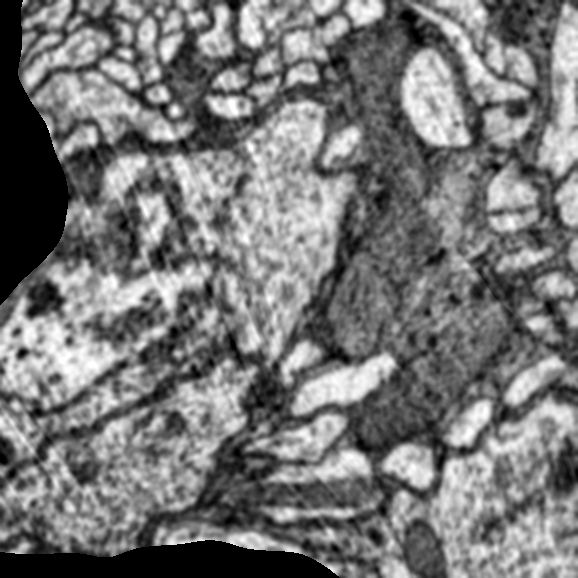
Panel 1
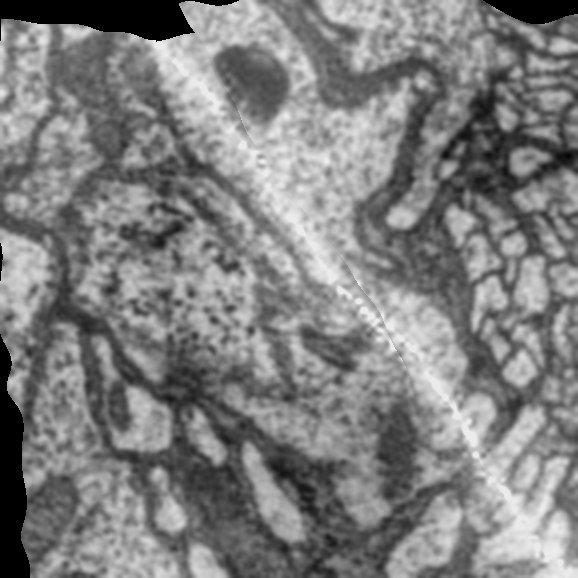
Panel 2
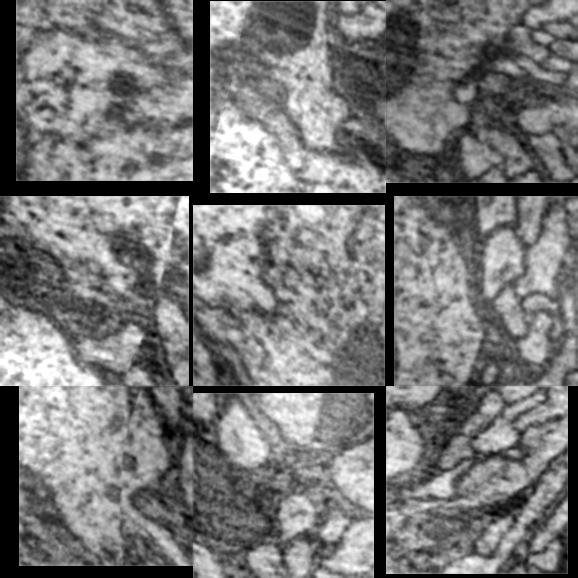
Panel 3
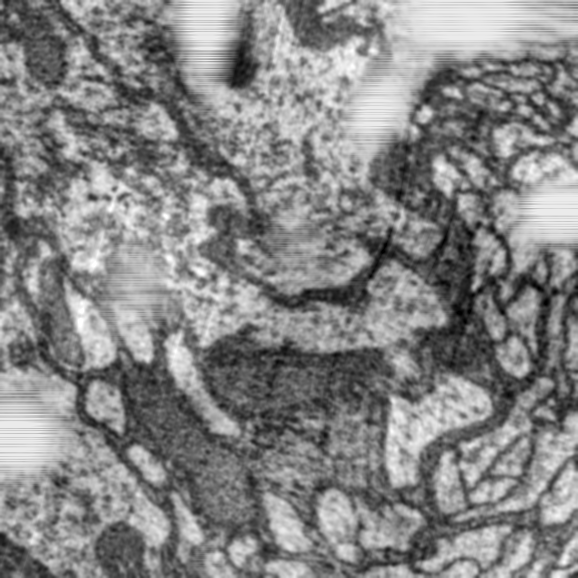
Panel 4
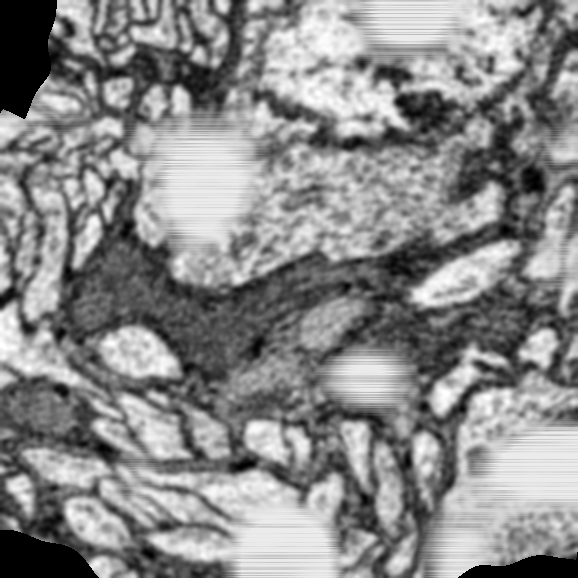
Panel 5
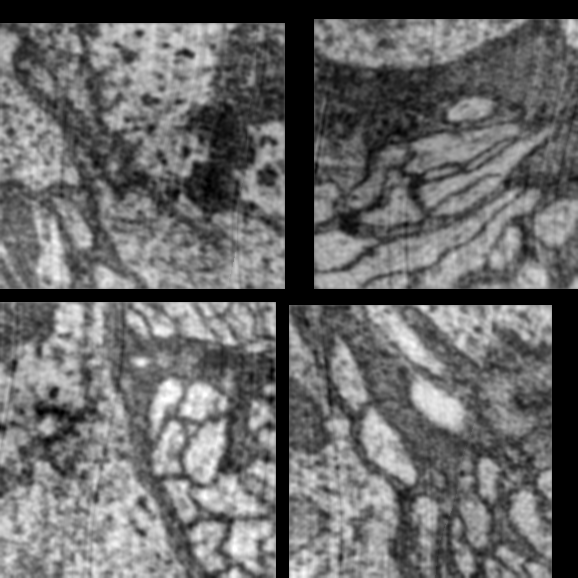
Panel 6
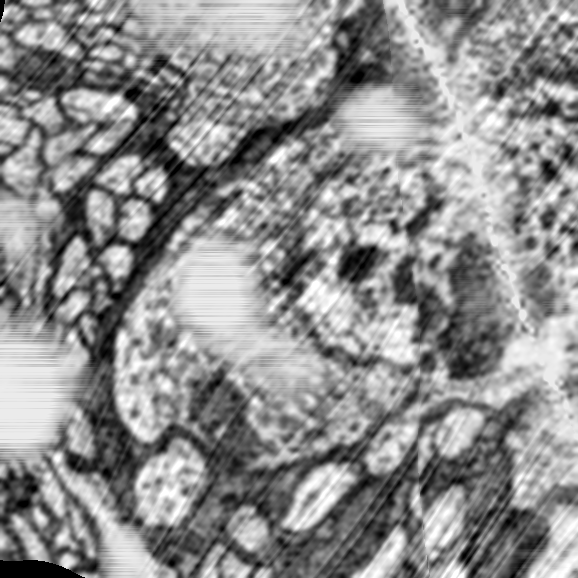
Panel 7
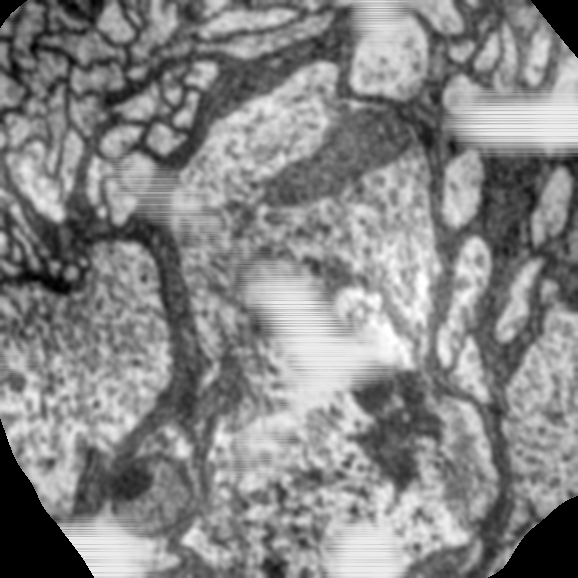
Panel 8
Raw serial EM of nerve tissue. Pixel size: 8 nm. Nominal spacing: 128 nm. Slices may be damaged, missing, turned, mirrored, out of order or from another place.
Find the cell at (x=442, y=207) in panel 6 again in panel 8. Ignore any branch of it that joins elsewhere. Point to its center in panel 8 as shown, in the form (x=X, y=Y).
(x=239, y=18)

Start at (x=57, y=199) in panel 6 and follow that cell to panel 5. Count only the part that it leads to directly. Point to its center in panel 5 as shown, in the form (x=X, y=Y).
(x=544, y=265)

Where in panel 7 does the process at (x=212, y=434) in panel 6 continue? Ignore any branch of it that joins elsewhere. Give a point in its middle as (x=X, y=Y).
(x=99, y=207)

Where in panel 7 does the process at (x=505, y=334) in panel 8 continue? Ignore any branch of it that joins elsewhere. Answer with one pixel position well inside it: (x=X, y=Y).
(x=444, y=518)

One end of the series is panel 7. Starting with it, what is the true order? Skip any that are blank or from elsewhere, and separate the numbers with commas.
7, 8, 3, 2, 4, 1, 5, 6

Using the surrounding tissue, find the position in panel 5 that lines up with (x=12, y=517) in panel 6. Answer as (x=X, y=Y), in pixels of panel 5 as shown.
(x=300, y=202)

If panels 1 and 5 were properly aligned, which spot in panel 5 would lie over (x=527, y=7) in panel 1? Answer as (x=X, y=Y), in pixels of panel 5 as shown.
(x=42, y=425)

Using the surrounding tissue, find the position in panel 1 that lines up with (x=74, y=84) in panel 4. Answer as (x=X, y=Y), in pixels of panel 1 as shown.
(x=96, y=453)

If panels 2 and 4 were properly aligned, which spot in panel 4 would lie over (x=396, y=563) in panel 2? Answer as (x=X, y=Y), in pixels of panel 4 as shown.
(x=372, y=497)

